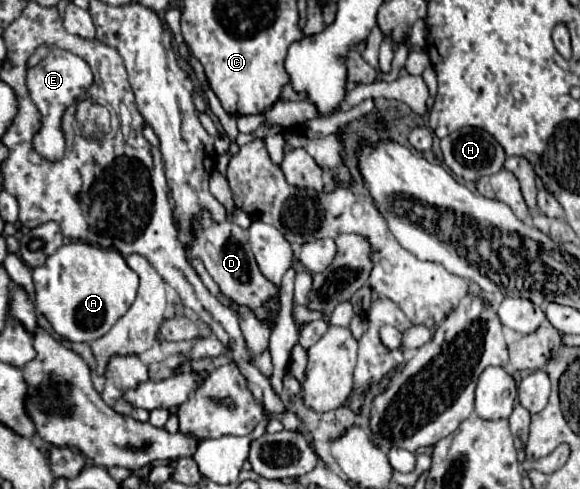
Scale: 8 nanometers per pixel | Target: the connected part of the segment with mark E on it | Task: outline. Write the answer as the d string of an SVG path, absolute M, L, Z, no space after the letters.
M50 48L48 56L34 68L28 70L28 78L26 78L26 86L30 90L30 98L36 104L36 108L40 110L40 128L34 134L34 150L48 162L56 162L64 156L64 132L62 132L62 114L68 106L72 106L76 102L78 96L86 94L88 88L94 84L94 76L92 70L88 68L88 64L68 52L68 50L60 50L60 48Z

